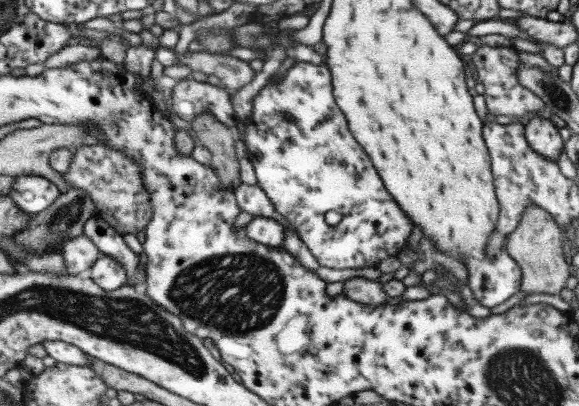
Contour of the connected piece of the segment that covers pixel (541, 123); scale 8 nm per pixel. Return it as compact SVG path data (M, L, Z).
M547 115L544 117L532 117L523 126L524 138L530 146L530 150L556 162L558 154L562 151L562 140L560 140L558 129L549 121Z

